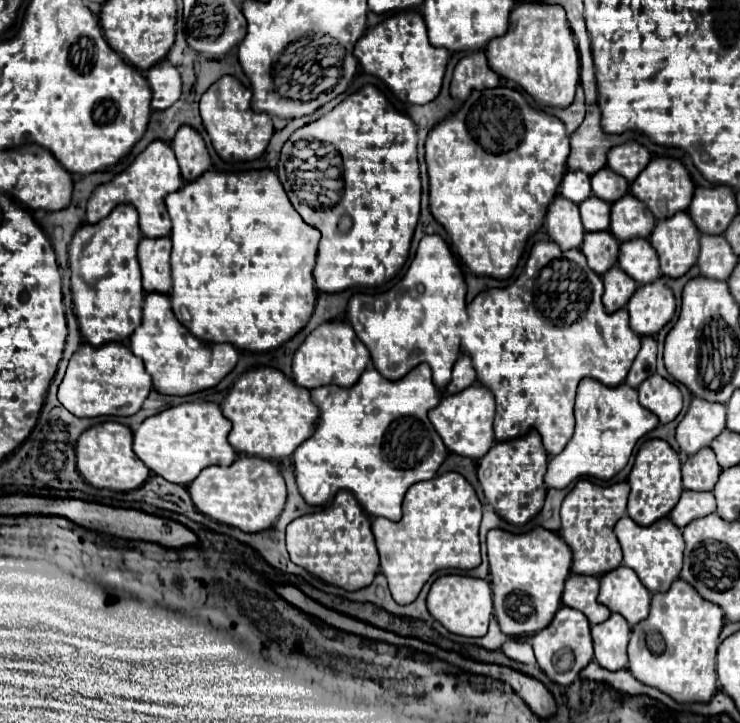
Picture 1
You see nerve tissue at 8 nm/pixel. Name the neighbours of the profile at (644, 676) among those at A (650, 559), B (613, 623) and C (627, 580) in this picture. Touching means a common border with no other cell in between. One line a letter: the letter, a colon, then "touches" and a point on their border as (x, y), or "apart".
A: touches (668, 589)
B: touches (627, 646)
C: touches (648, 613)

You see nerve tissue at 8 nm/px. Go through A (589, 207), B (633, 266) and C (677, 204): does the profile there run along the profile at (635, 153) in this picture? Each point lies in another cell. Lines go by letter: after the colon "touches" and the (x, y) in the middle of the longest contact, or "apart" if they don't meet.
A: apart
B: apart
C: touches (641, 170)

